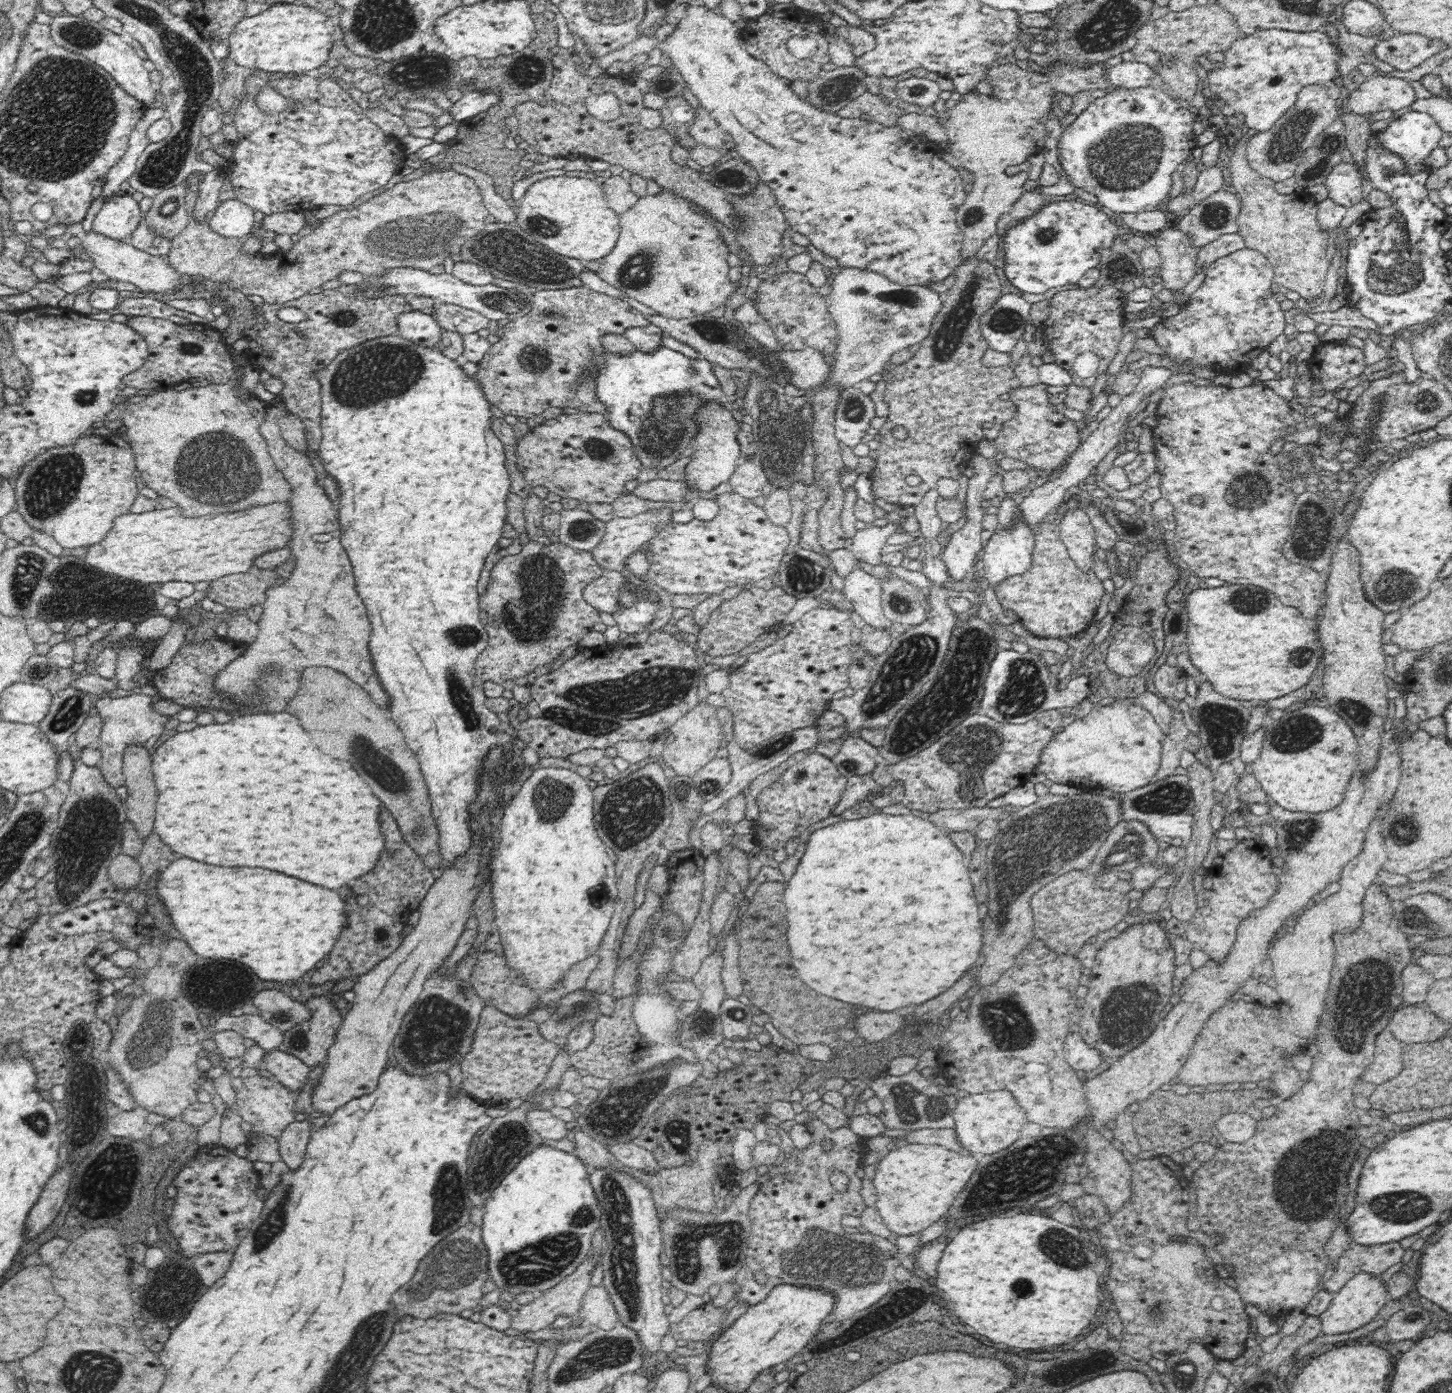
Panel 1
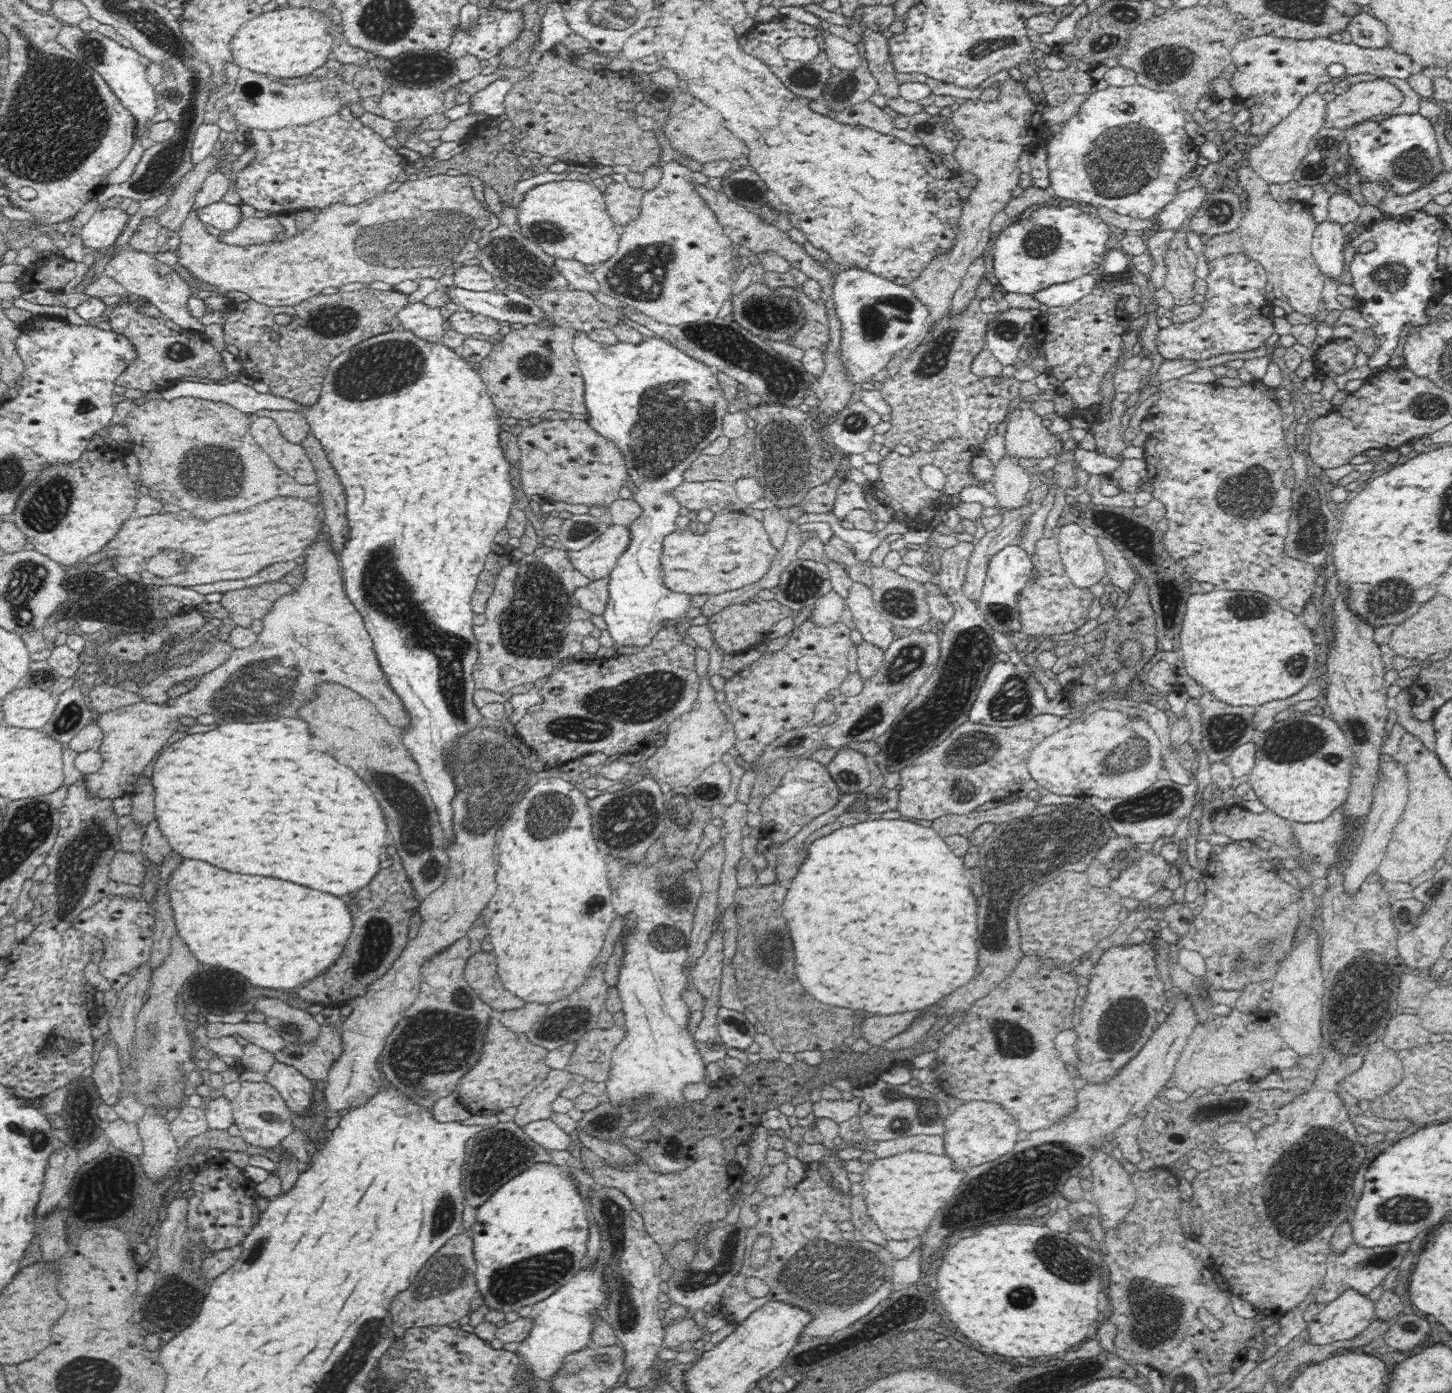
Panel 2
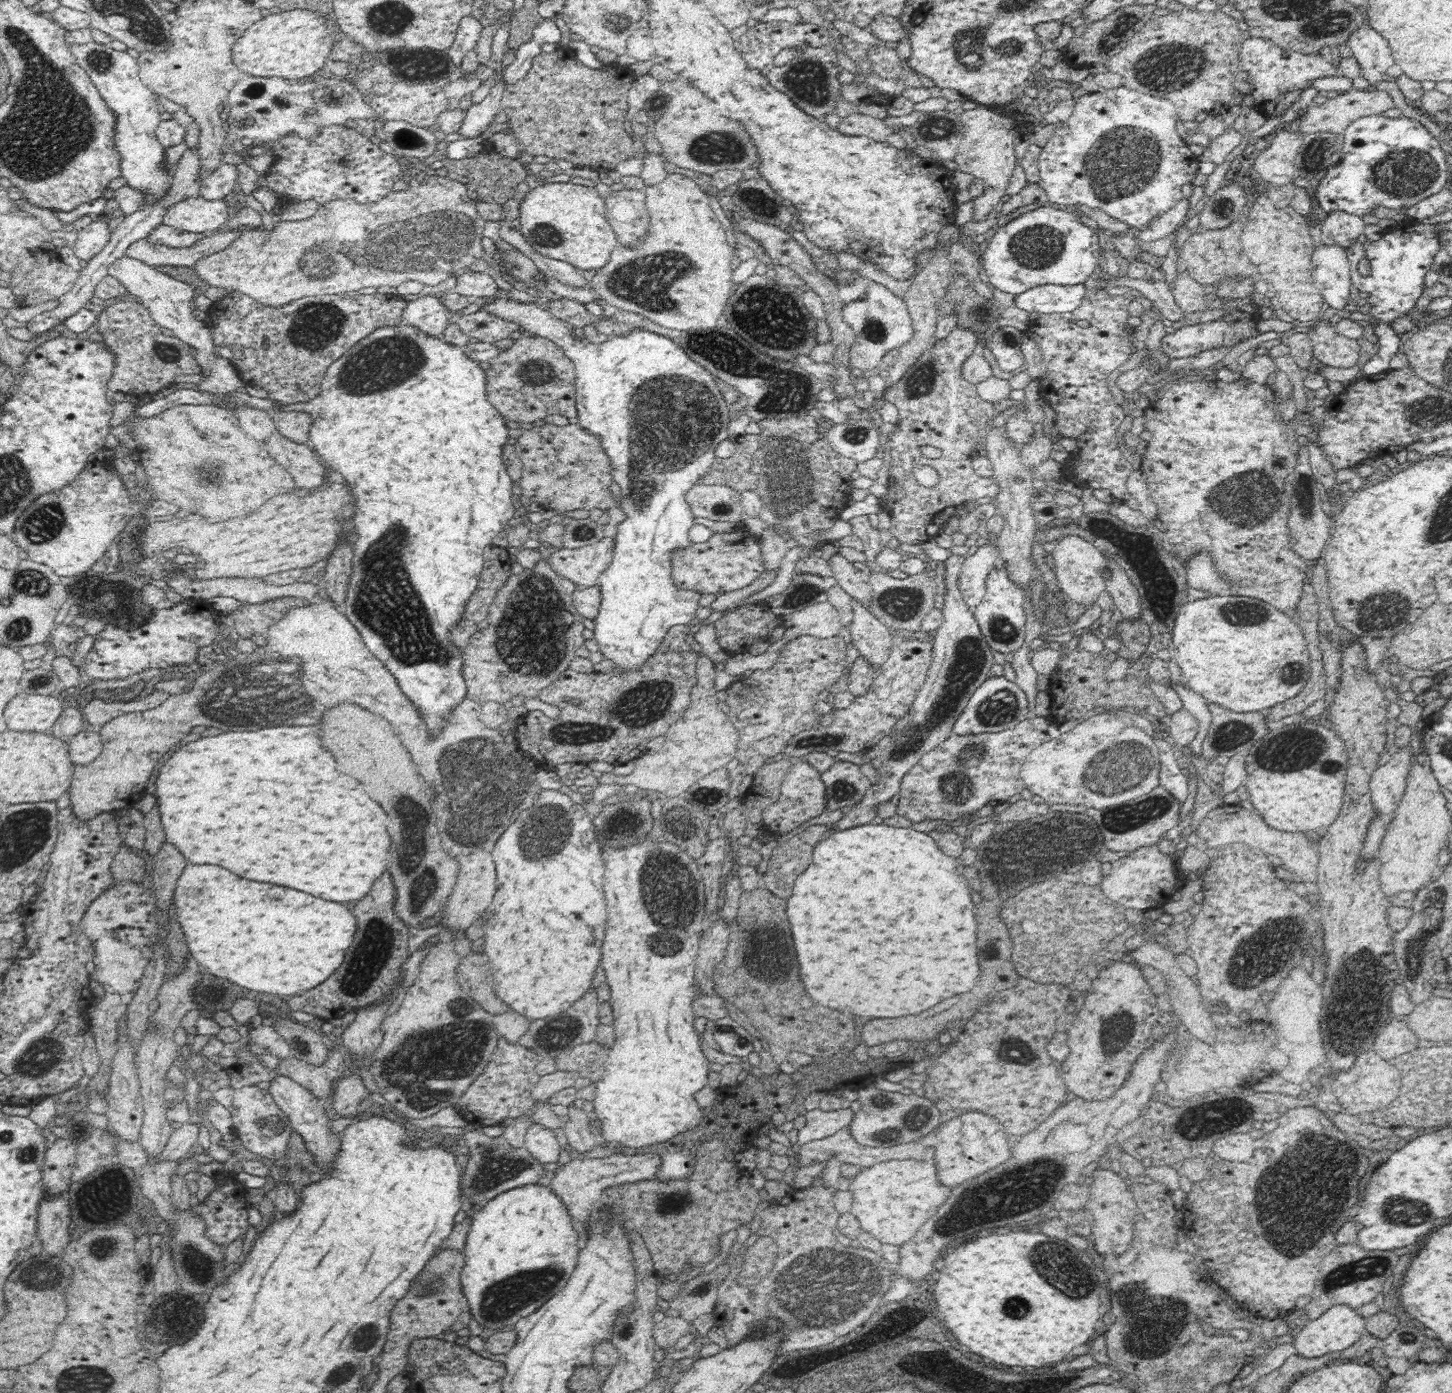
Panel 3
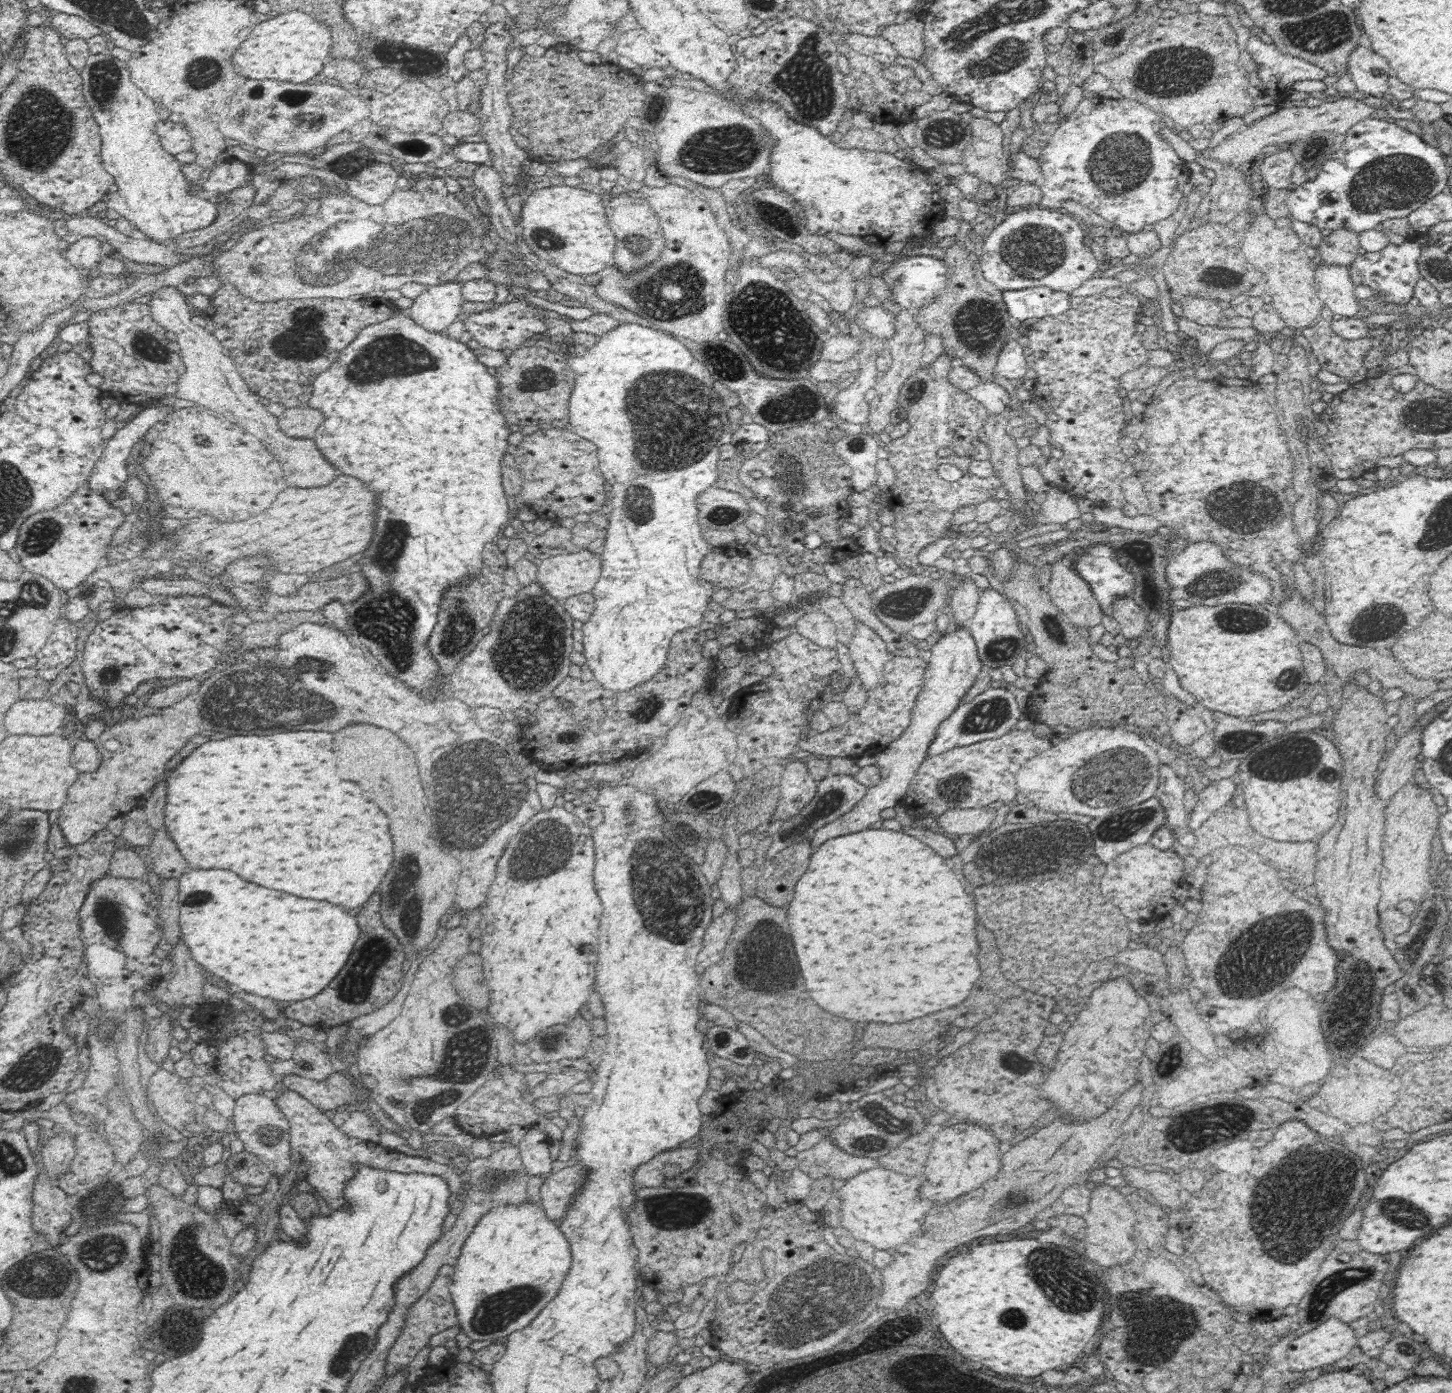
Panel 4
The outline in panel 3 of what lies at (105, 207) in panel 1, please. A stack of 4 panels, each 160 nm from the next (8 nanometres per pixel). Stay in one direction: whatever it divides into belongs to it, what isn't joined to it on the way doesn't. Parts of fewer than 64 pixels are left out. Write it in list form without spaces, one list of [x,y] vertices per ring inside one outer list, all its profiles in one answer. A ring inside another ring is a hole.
[[[102,215],[83,229],[77,231],[73,252],[79,260],[89,261],[98,254],[111,237],[108,231],[108,217]]]

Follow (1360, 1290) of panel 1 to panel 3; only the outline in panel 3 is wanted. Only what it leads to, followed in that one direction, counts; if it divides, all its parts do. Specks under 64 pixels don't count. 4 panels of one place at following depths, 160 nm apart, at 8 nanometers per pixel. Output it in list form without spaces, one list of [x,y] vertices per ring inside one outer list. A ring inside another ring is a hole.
[[[1334,1306],[1318,1320],[1305,1323],[1304,1328],[1292,1339],[1296,1355],[1320,1358],[1354,1345],[1367,1333],[1365,1319],[1358,1313],[1359,1310],[1351,1310],[1348,1306]]]

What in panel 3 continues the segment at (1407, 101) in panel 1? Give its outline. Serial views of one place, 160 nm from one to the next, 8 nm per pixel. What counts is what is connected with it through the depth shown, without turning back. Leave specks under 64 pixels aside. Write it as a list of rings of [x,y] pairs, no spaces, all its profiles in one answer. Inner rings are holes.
[[[1365,86],[1362,90],[1358,90],[1355,87],[1350,89],[1346,94],[1341,94],[1332,99],[1327,99],[1323,104],[1312,104],[1301,113],[1299,113],[1296,119],[1291,122],[1290,125],[1284,127],[1295,126],[1296,131],[1300,131],[1302,134],[1313,132],[1331,132],[1335,135],[1343,134],[1346,127],[1358,118],[1363,116],[1380,115],[1384,110],[1390,110],[1394,108],[1394,102],[1390,95],[1382,91],[1374,91],[1372,87]]]

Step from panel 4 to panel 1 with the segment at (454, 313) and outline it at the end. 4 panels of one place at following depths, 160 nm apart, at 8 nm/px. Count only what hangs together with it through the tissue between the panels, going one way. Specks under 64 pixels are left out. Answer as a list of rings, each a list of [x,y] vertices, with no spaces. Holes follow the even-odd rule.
[[[409,308],[398,315],[397,327],[399,328],[398,334],[404,338],[418,345],[432,348],[436,348],[444,331],[433,315]]]

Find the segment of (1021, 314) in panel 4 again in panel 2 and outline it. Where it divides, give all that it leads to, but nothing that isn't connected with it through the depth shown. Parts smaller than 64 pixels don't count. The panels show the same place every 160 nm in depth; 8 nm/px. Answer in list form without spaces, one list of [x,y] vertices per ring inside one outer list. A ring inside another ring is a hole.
[[[1085,274],[1076,280],[1054,284],[1044,290],[1038,290],[1033,295],[1038,304],[1044,304],[1048,307],[1066,307],[1076,303],[1086,294],[1090,294],[1095,287],[1092,275]]]

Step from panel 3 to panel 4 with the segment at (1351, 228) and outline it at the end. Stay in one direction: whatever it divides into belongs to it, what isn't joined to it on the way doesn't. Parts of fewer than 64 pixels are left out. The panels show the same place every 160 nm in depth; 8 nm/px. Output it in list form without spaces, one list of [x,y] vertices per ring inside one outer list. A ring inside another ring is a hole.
[[[1338,229],[1320,243],[1321,260],[1330,266],[1349,269],[1354,259],[1360,255],[1359,234],[1346,229]]]

